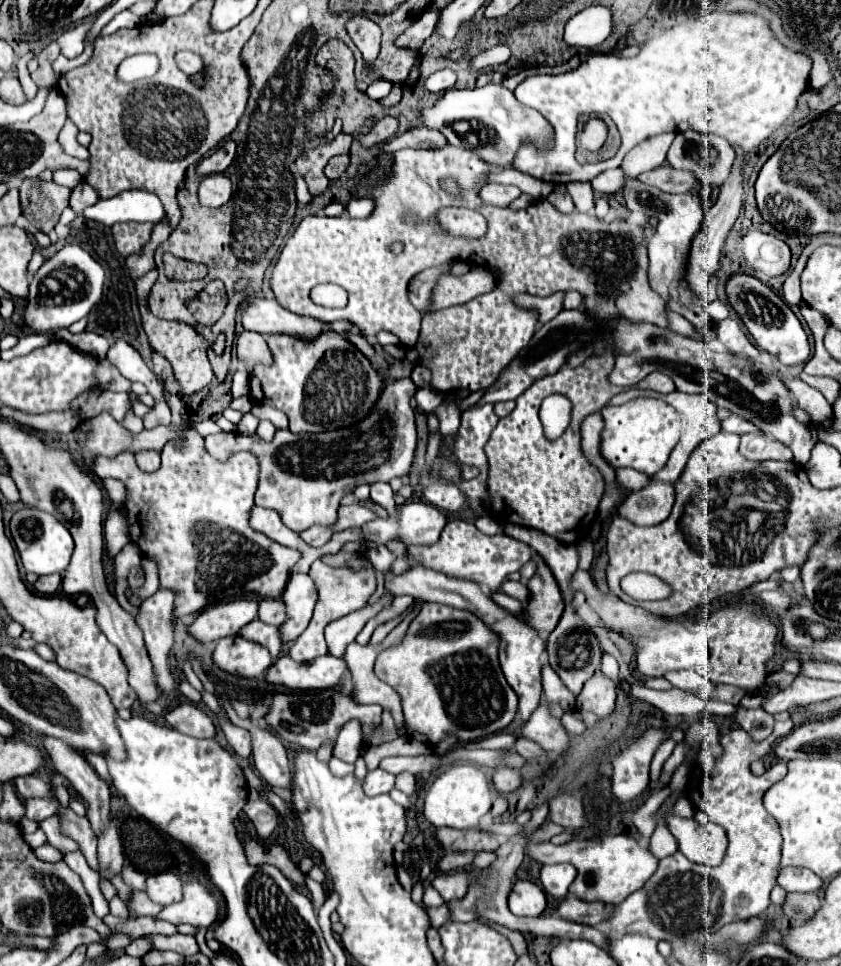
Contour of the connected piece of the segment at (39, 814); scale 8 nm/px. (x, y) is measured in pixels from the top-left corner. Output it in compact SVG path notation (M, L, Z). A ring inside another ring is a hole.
M27 799L25 801L25 817L35 823L41 823L47 817L55 815L55 809L57 809L57 801L53 799Z

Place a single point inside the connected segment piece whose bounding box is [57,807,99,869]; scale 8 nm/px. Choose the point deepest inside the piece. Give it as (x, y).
(78, 828)

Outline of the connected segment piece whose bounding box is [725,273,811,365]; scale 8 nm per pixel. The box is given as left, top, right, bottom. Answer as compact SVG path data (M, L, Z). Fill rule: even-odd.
M733 273L727 279L725 291L727 291L727 299L731 307L741 317L747 331L751 333L751 337L763 351L775 355L783 365L797 365L809 359L811 347L809 347L807 333L801 327L801 321L795 317L795 313L785 305L785 301L769 285L765 285L753 275Z

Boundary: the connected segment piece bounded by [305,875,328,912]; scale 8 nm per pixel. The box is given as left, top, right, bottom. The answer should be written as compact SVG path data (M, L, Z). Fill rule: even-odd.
M308 875L305 876L306 887L312 898L312 903L317 912L326 901L328 895L324 886L318 882L314 882Z

